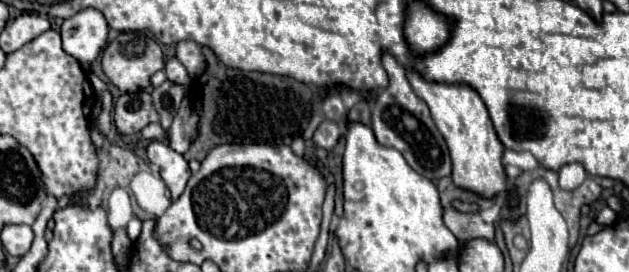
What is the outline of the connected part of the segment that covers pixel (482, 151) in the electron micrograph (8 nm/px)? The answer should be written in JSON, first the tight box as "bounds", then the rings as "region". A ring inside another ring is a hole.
{"bounds":[406,70,508,196],"region":[[[406,70],[408,82],[418,98],[422,98],[432,114],[432,120],[440,134],[444,136],[450,156],[452,156],[452,180],[456,186],[474,190],[482,196],[496,196],[500,190],[508,192],[506,174],[502,168],[502,152],[504,146],[496,136],[488,110],[480,98],[480,94],[466,84],[444,84],[430,82],[420,72]]]}

